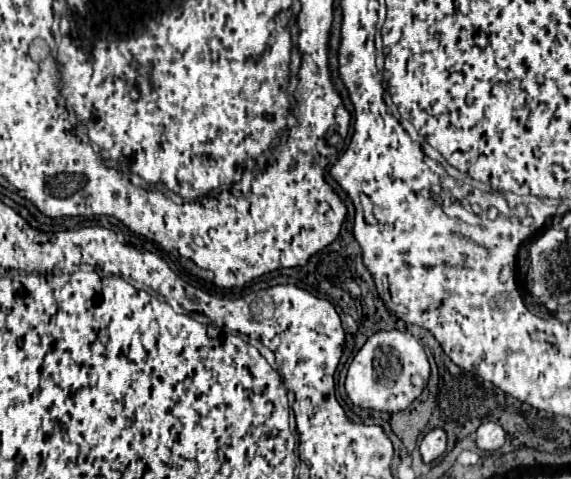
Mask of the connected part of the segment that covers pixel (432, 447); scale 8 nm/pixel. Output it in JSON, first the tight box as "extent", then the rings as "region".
{"extent":[420,429,446,463],"region":[[[444,429],[428,431],[420,443],[420,453],[424,463],[436,461],[444,451],[446,451],[446,431]]]}

